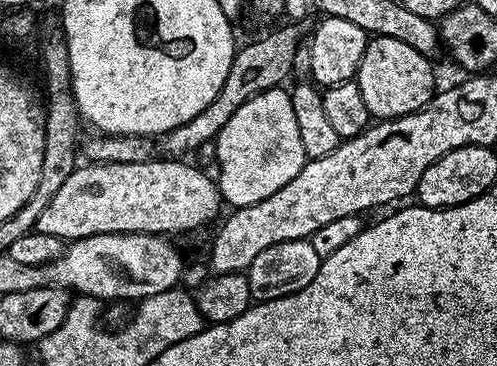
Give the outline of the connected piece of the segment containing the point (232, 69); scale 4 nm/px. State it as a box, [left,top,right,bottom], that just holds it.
[162,25,299,159]

